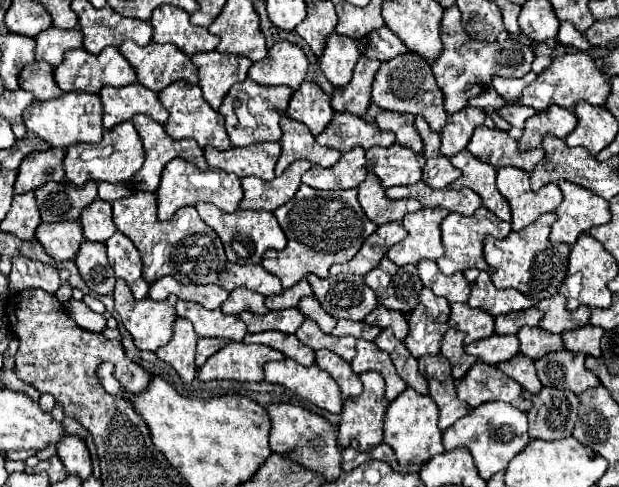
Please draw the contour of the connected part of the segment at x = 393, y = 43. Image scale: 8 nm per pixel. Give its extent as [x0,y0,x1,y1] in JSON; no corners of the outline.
[365,27,411,61]

